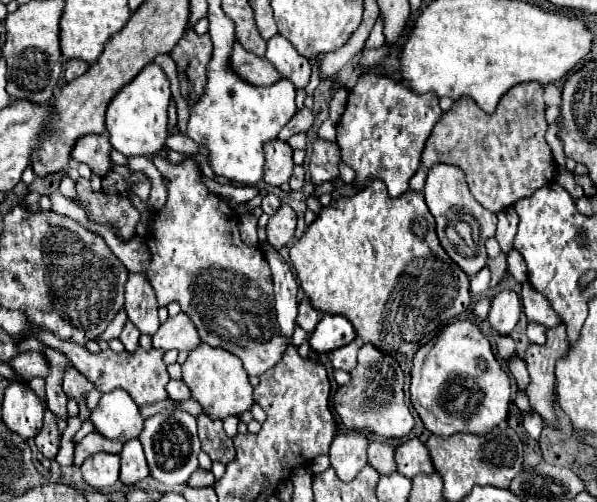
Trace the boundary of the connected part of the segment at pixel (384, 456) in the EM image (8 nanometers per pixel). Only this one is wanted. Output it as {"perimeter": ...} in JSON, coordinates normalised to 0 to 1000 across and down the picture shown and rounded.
{"perimeter":[[[621,880],[618,896],[615,896],[615,924],[621,932],[628,932],[638,948],[658,944],[662,940],[658,888],[652,888],[645,880]]]}

